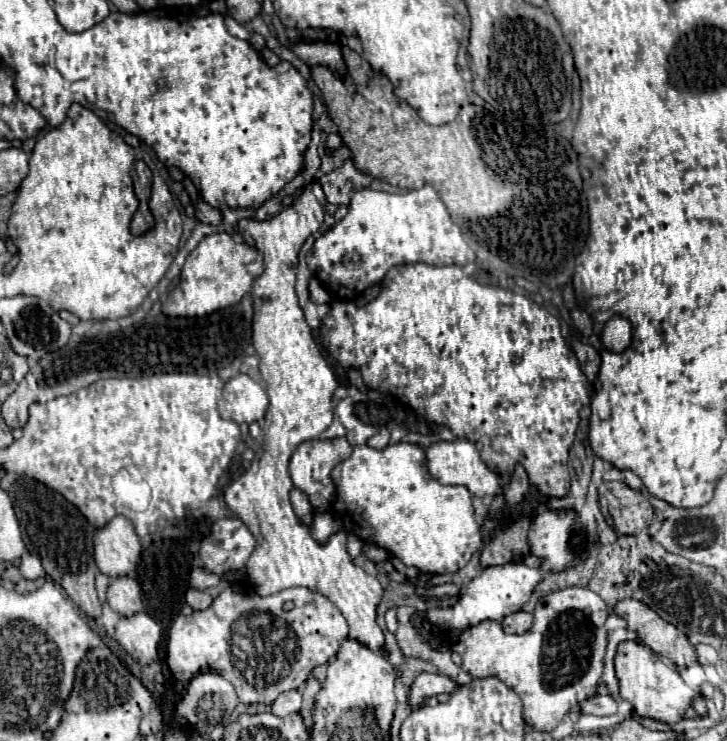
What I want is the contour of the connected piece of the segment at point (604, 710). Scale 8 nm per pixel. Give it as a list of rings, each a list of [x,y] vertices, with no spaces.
[[[593,695],[593,699],[587,699],[581,705],[581,713],[615,715],[617,713],[617,701],[611,695]]]

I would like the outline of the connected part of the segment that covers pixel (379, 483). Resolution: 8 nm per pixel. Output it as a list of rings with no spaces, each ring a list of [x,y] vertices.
[[[395,443],[383,451],[367,445],[355,447],[353,455],[333,471],[337,479],[335,513],[345,527],[351,527],[365,543],[377,543],[393,553],[405,565],[413,565],[423,573],[455,573],[465,567],[471,555],[481,547],[481,529],[475,521],[471,495],[465,487],[441,485],[427,469],[425,449],[413,443]]]

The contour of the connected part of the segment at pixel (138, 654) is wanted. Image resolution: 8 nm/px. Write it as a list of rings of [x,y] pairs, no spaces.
[[[147,613],[121,617],[115,627],[115,639],[141,665],[159,659],[161,627],[153,619],[149,619]]]

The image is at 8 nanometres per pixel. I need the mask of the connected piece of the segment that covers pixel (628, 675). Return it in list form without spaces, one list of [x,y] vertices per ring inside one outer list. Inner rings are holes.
[[[635,641],[621,643],[621,647],[617,649],[615,671],[621,687],[621,697],[635,707],[635,713],[639,717],[651,717],[655,721],[675,725],[683,719],[685,711],[693,705],[697,697],[697,693],[683,683],[681,675],[669,663],[665,663],[657,655],[651,655],[643,645]]]

